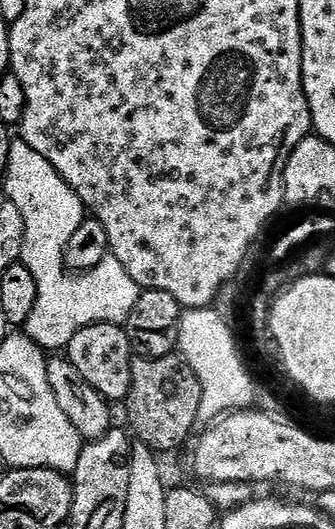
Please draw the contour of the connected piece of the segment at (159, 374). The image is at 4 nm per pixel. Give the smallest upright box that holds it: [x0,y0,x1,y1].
[126,354,202,453]

